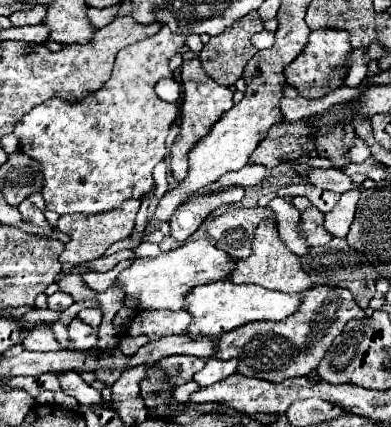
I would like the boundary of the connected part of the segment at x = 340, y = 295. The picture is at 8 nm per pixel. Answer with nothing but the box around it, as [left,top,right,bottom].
[214,285,364,383]

